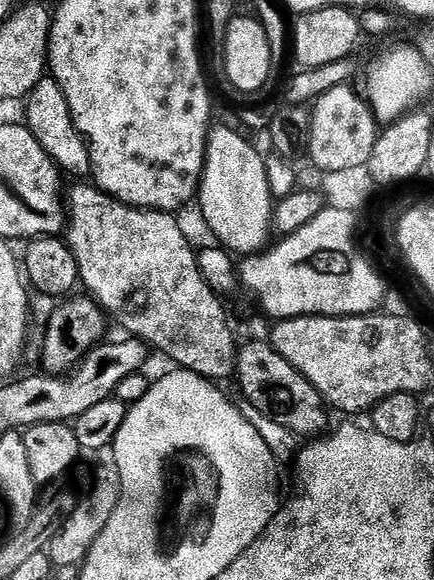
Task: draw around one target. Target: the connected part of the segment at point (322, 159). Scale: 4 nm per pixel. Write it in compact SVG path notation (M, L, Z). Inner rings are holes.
M350 83L333 86L329 94L321 94L313 102L311 114L310 163L316 164L325 173L367 166L374 144L381 133L380 125L371 113L371 106L362 95L351 89Z

